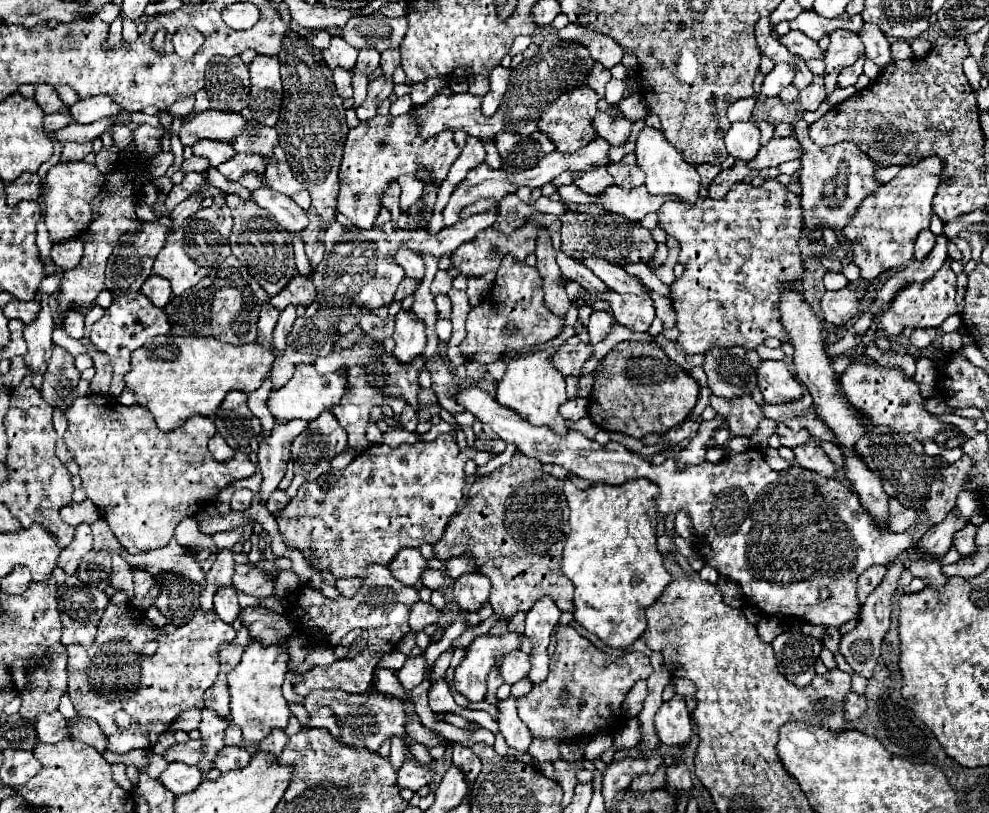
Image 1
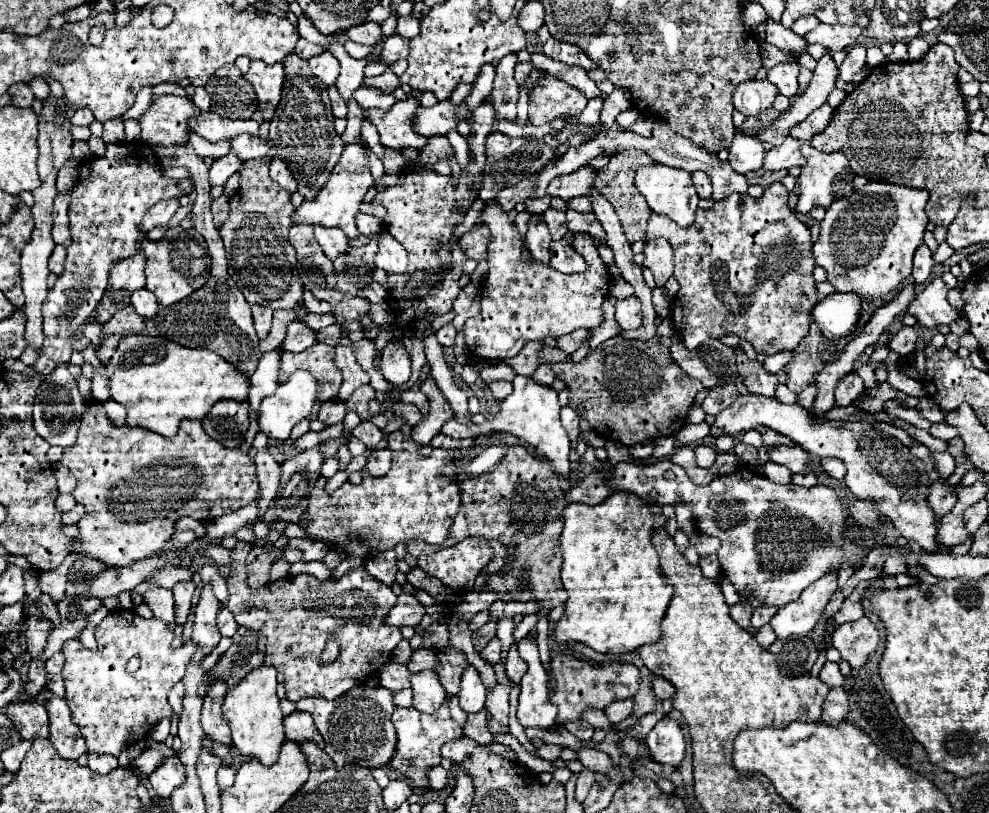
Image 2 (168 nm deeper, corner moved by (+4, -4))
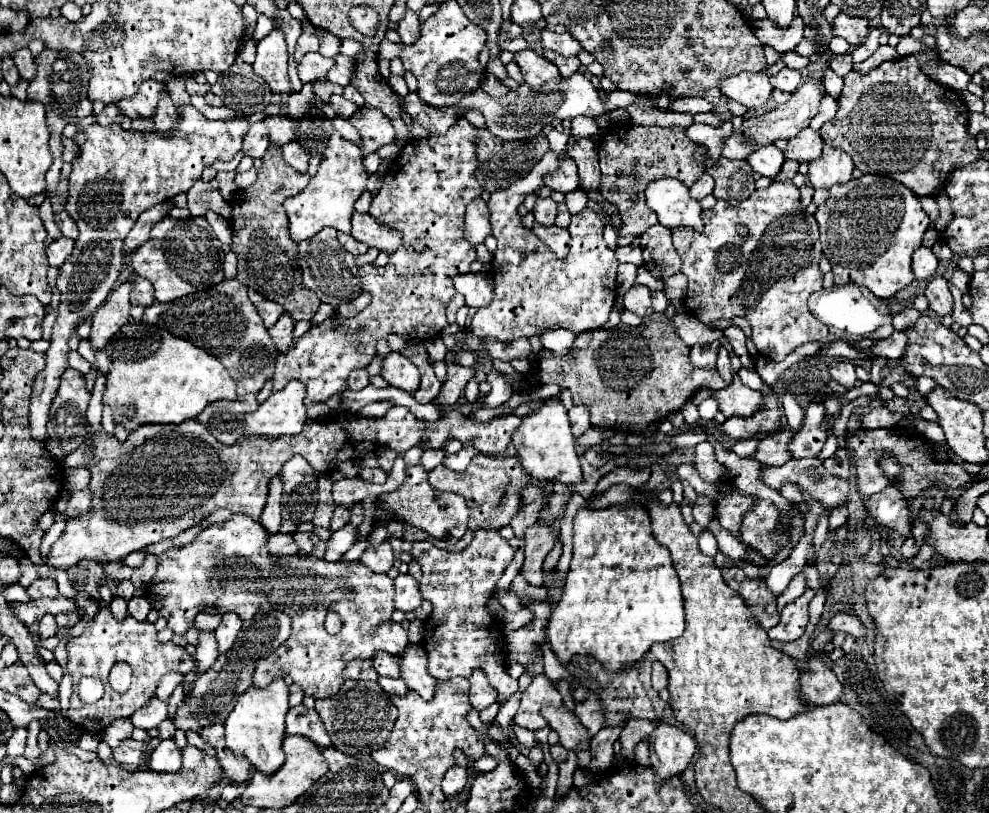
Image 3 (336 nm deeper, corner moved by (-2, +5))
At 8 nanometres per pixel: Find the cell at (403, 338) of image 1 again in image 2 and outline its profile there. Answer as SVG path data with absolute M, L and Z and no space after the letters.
M388 343L382 351L382 375L392 385L402 385L410 379L410 353L398 343Z

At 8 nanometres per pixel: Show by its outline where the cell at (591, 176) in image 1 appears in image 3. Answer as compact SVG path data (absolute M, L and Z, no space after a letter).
M566 158L556 172L550 172L550 174L544 176L544 184L548 188L564 192L564 194L578 190L580 188L580 180L578 180L576 162L572 158Z

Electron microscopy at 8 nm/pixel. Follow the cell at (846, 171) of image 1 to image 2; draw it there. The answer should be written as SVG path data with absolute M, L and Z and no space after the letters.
M808 143L802 145L802 153L808 159L808 163L806 163L806 167L802 167L802 175L798 177L798 195L800 195L798 213L806 213L812 207L824 207L826 209L826 207L830 207L832 201L846 197L854 191L854 185L852 185L854 173L850 171L846 155L842 155L838 151L836 153L820 153L814 147L810 147Z

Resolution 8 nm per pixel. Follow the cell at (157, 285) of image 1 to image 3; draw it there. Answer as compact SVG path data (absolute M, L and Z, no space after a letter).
M138 278L134 282L134 290L132 290L132 296L130 296L130 302L132 306L152 306L154 304L154 286L144 280L144 278Z

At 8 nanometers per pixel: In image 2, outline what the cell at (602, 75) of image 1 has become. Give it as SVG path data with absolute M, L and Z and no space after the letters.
M542 53L532 55L530 61L532 61L532 65L536 69L542 69L544 73L550 73L550 75L566 81L574 89L582 91L588 99L594 99L594 97L600 97L602 95L600 89L596 87L596 83L588 77L588 73L582 67L568 67L568 65L564 65L560 61L554 61L554 59L550 59L550 57L542 55Z

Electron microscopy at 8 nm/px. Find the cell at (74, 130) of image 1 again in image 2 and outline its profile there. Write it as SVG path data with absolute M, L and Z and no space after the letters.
M144 87L136 97L136 101L134 105L126 112L124 113L124 121L129 119L135 119L138 118L140 115L145 113L150 106L152 97L152 88L151 87Z

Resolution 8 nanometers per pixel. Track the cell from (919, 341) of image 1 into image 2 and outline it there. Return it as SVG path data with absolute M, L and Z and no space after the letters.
M902 327L888 341L888 349L900 357L910 357L916 351L916 339L918 339L918 333L914 331L914 327Z

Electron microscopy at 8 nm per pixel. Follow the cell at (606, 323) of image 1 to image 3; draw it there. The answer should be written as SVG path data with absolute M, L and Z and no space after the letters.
M556 328L556 330L548 330L542 334L542 346L546 350L552 350L556 354L568 354L572 348L572 342L576 340L576 332L566 330L566 328Z

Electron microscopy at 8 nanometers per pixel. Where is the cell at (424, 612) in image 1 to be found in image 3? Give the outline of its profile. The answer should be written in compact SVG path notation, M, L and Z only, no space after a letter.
M400 574L394 580L396 594L394 594L394 606L402 612L414 612L422 604L422 596L418 590L418 582L410 574Z

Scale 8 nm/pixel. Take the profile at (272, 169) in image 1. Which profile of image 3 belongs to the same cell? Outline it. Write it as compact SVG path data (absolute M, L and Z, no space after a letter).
M288 142L284 148L282 148L282 158L286 164L290 164L296 172L300 174L306 174L308 170L308 152L298 144L298 142Z

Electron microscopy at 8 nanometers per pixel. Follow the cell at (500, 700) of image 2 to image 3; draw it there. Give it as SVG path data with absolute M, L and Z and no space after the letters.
M476 530L470 546L462 552L448 552L430 542L414 542L414 560L422 566L420 592L432 602L432 614L426 622L424 648L428 654L428 670L436 680L454 677L469 679L474 668L484 670L490 686L498 692L498 700L508 700L518 690L518 680L506 674L504 646L506 638L496 618L484 608L494 594L494 584L508 568L514 548L500 538L496 530Z

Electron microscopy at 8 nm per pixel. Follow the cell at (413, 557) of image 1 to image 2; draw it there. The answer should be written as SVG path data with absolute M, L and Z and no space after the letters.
M392 549L382 551L382 555L374 555L374 559L368 559L364 567L366 567L366 573L372 575L374 579L378 579L378 581L382 581L386 585L392 585L396 573L398 573L398 569L396 569L396 553Z

